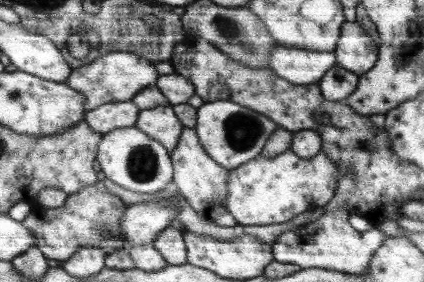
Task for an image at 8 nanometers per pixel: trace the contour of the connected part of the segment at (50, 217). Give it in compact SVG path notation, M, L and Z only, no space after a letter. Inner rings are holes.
M98 181L76 194L69 194L64 206L50 209L32 202L30 214L21 222L36 234L39 250L62 263L82 246L100 246L106 256L119 249L127 249L128 239L125 239L122 230L122 219L127 209L120 196L108 192L103 182Z

